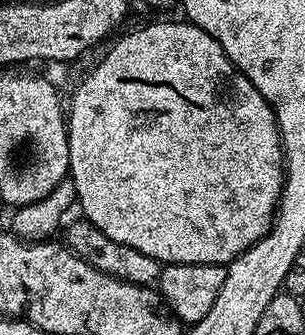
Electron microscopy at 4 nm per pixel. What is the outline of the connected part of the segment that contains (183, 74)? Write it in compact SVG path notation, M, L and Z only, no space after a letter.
M151 22L132 34L127 34L95 67L91 75L80 84L69 98L67 120L67 139L69 140L69 180L75 186L75 197L78 209L83 209L82 217L92 222L109 240L117 240L117 244L129 244L129 248L137 248L137 252L145 252L145 256L153 256L160 264L180 262L181 264L213 264L222 266L233 261L241 252L245 252L257 240L261 240L271 231L271 223L275 220L275 212L279 208L279 198L283 195L283 179L285 177L285 159L283 157L283 141L279 135L279 125L275 119L273 108L253 88L253 84L236 66L229 56L201 28L191 22Z

